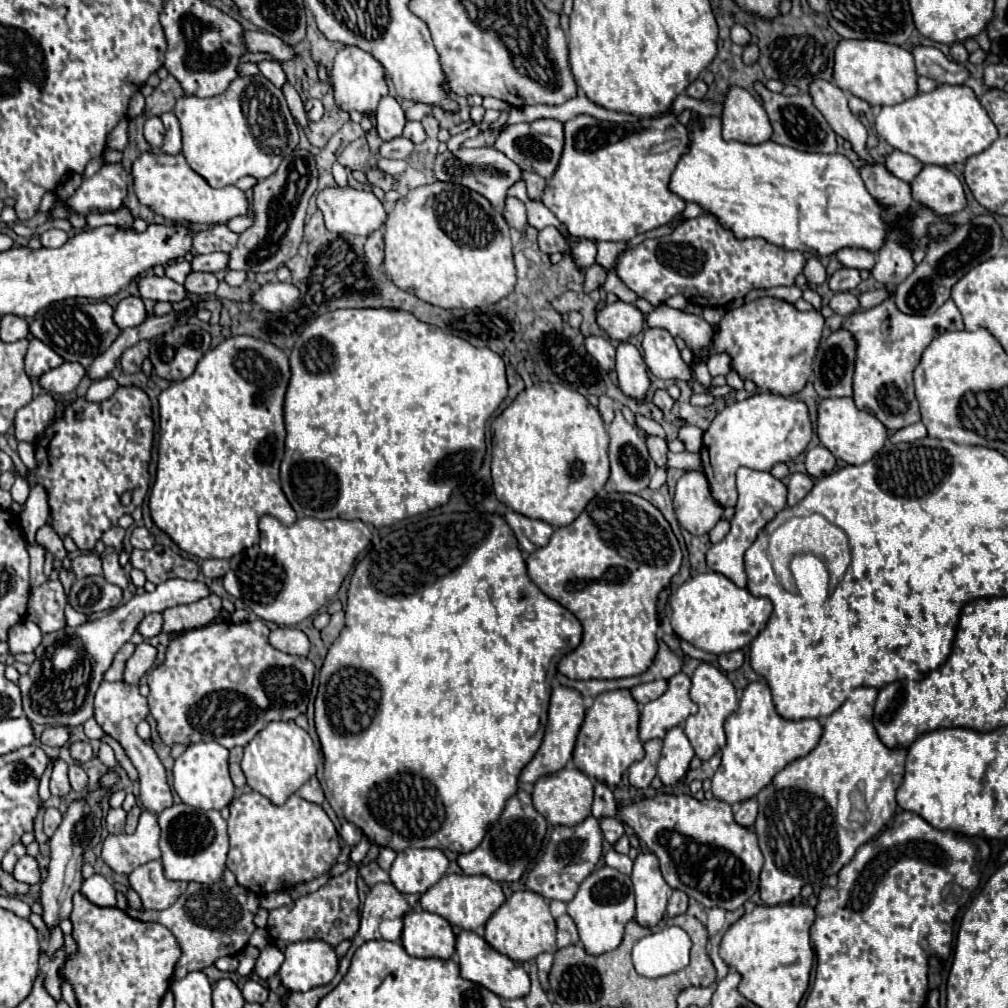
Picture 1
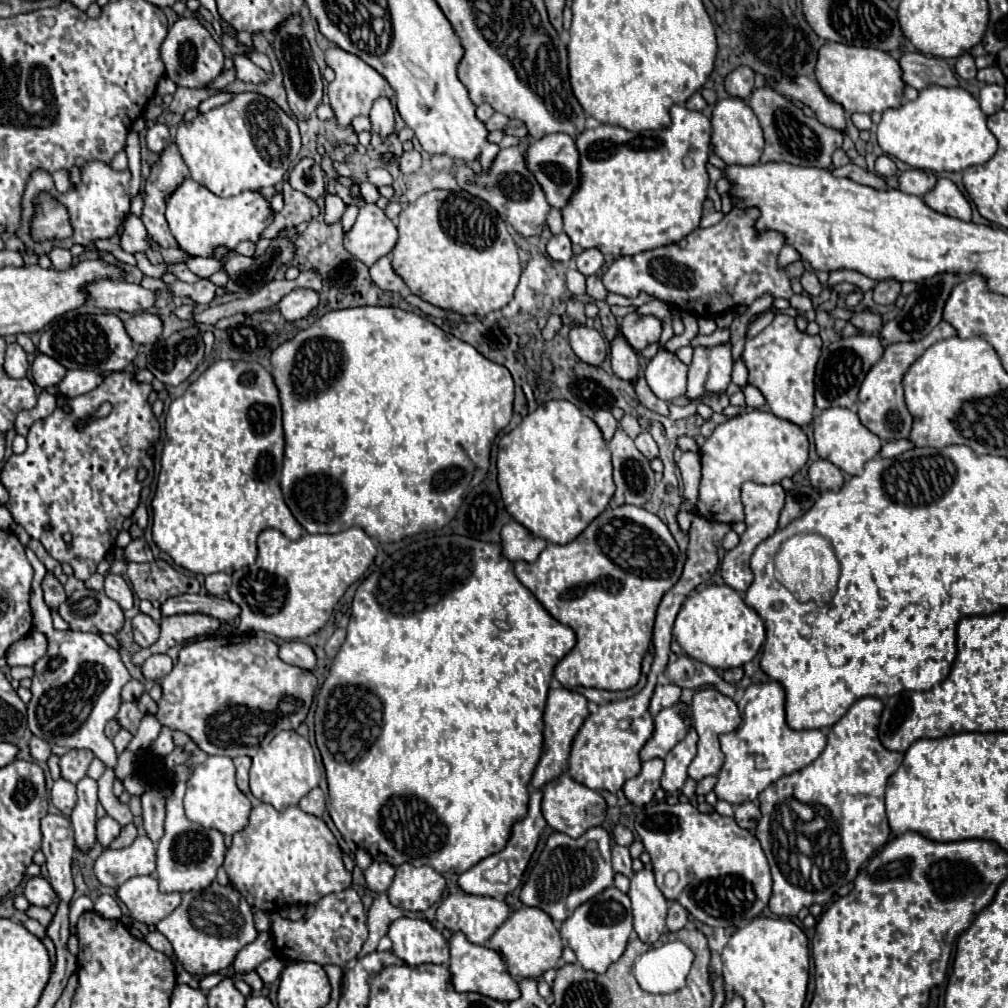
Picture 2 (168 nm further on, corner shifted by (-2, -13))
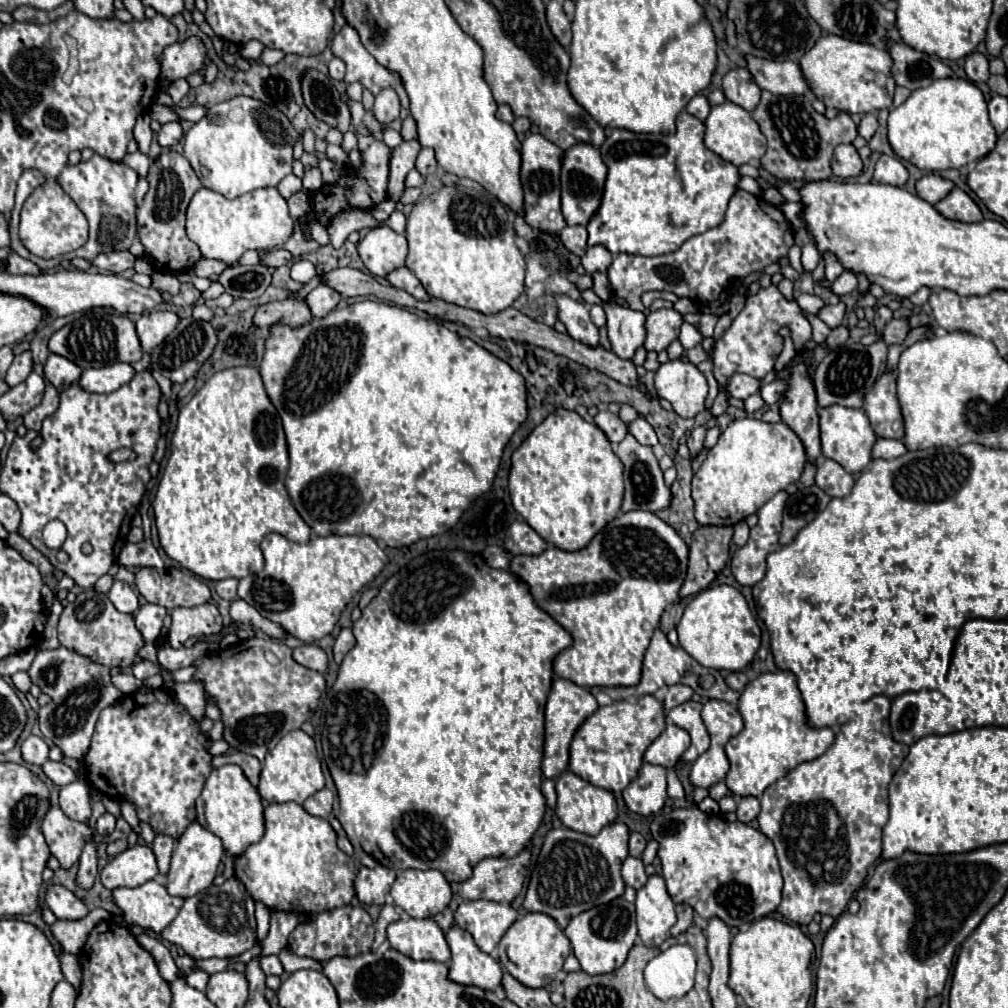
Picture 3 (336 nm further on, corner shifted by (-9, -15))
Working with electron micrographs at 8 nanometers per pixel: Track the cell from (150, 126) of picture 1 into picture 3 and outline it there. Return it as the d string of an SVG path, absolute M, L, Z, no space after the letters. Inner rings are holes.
M167 122L161 126L159 134L157 134L157 140L163 148L171 148L175 146L183 136L183 130L181 130L181 124L179 122Z

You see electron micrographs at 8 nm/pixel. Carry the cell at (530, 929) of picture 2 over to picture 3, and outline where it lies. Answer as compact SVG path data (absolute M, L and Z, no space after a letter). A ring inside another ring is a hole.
M525 914L513 922L499 942L501 966L527 988L545 988L555 980L555 974L563 968L565 958L571 952L571 942L559 928L559 924L545 914Z

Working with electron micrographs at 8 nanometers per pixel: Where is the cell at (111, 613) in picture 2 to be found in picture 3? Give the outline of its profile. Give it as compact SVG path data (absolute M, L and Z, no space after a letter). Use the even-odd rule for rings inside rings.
M93 588L77 594L77 600L63 608L59 618L59 642L61 646L77 652L79 656L87 656L97 664L121 668L131 668L137 652L145 646L141 632L135 628L133 616L121 614L111 604L107 594L99 594Z

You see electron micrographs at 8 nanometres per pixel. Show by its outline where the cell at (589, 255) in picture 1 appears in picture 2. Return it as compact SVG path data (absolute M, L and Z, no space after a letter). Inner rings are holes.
M590 248L590 250L582 250L574 260L576 260L576 268L578 268L578 272L582 272L584 276L598 274L600 266L604 264L604 256L602 256L602 252L600 252L600 250L594 250L594 248Z

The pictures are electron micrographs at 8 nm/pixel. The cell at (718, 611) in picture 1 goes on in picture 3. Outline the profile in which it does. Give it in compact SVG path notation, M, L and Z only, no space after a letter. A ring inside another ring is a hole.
M717 584L695 594L677 624L679 644L701 666L715 670L743 670L755 656L761 642L761 628L739 590L727 584Z

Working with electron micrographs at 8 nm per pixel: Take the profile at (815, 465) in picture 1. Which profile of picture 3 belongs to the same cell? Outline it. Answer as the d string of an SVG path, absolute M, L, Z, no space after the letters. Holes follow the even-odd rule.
M821 460L817 466L817 476L815 476L817 486L829 494L829 496L847 496L855 484L853 476L849 472L845 472L845 468L835 462L835 460Z

